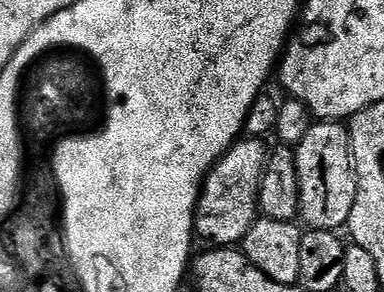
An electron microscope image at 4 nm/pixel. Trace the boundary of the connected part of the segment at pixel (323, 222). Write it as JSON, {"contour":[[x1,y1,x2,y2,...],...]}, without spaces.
{"contour":[[319,120,311,124,308,135,294,149,294,162,300,187,301,220,312,229,341,230,341,225,343,228,352,215,358,190,349,128,336,121]]}

